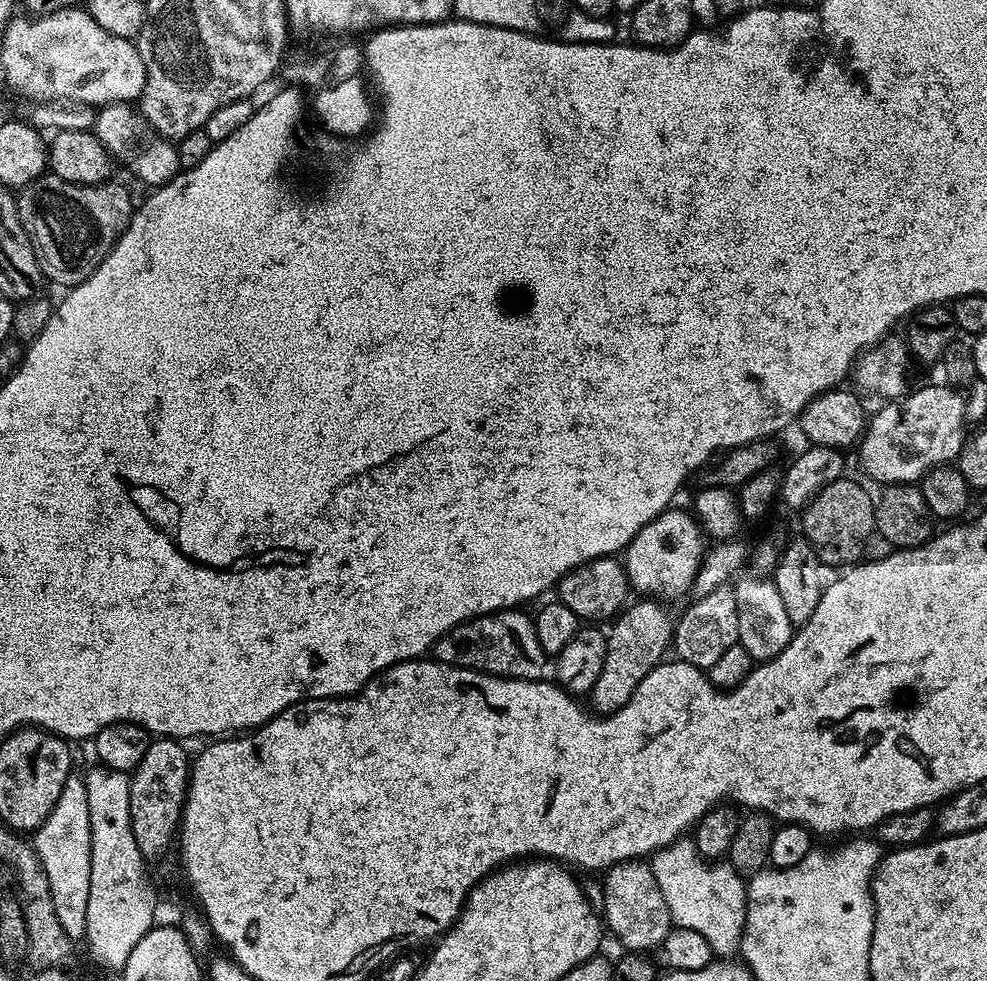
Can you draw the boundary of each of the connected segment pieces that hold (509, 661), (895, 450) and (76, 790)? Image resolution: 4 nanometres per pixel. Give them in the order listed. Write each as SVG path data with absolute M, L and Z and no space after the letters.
M501 610L475 616L463 624L454 626L438 637L430 649L431 655L442 664L454 664L458 668L472 668L487 672L489 676L507 676L518 680L547 680L554 676L554 660L542 650L538 642L533 617L524 610Z
M932 384L929 388L909 391L898 400L887 401L876 412L876 421L869 423L859 441L860 464L864 472L872 480L877 480L880 486L889 484L911 484L919 481L925 473L936 465L955 461L960 455L960 447L964 444L966 435L966 417L964 415L965 397L955 387L943 388L940 384Z
M79 775L69 776L54 810L34 833L34 847L40 867L44 869L44 879L48 881L54 914L58 914L58 922L62 922L62 930L70 938L83 937L86 930L86 902L90 898L90 810L86 806L86 786Z

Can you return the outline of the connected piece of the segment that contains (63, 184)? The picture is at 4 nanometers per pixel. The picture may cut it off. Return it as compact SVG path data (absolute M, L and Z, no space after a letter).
M45 174L19 189L16 208L45 281L81 284L108 257L132 221L134 211L131 194L116 183L75 184Z

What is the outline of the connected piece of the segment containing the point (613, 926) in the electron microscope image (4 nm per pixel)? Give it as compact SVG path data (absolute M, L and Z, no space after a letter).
M643 859L622 860L618 864L612 865L607 869L604 880L604 908L602 907L602 916L608 931L613 932L622 943L625 949L648 954L659 949L660 943L663 942L669 932L672 931L674 925L672 923L672 915L666 906L666 898L662 898L662 890L658 890L658 878L654 878L651 863L645 862Z

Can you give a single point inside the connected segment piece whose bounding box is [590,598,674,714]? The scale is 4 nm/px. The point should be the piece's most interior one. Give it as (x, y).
(636, 642)

